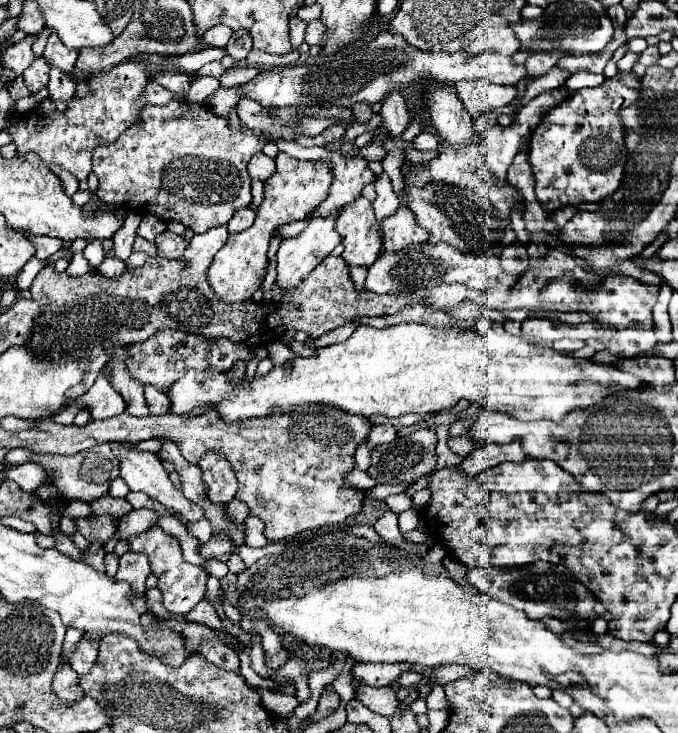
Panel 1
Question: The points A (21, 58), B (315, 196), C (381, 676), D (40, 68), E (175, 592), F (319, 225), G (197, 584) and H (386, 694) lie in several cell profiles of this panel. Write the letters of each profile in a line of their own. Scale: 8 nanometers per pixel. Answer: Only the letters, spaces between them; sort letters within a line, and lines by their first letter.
A
B
C
D
E G
F
H

